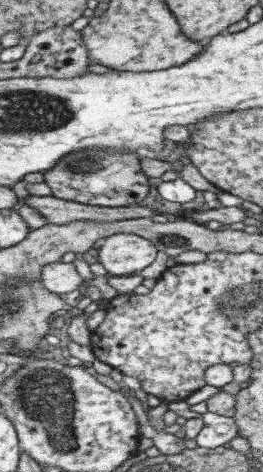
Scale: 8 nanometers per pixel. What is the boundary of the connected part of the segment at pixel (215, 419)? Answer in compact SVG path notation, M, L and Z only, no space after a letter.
M206 411L200 415L202 427L193 440L197 447L215 448L225 446L231 438L238 436L234 418Z

